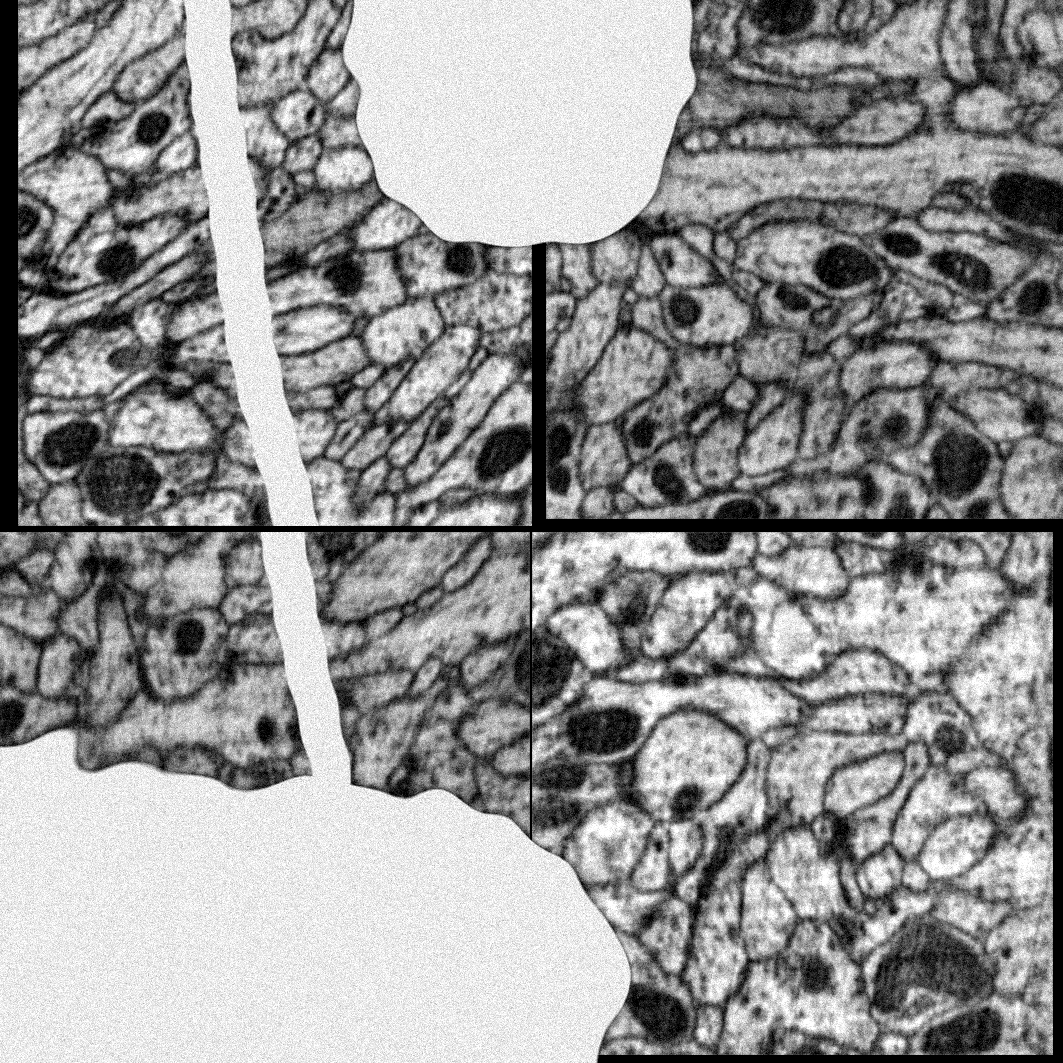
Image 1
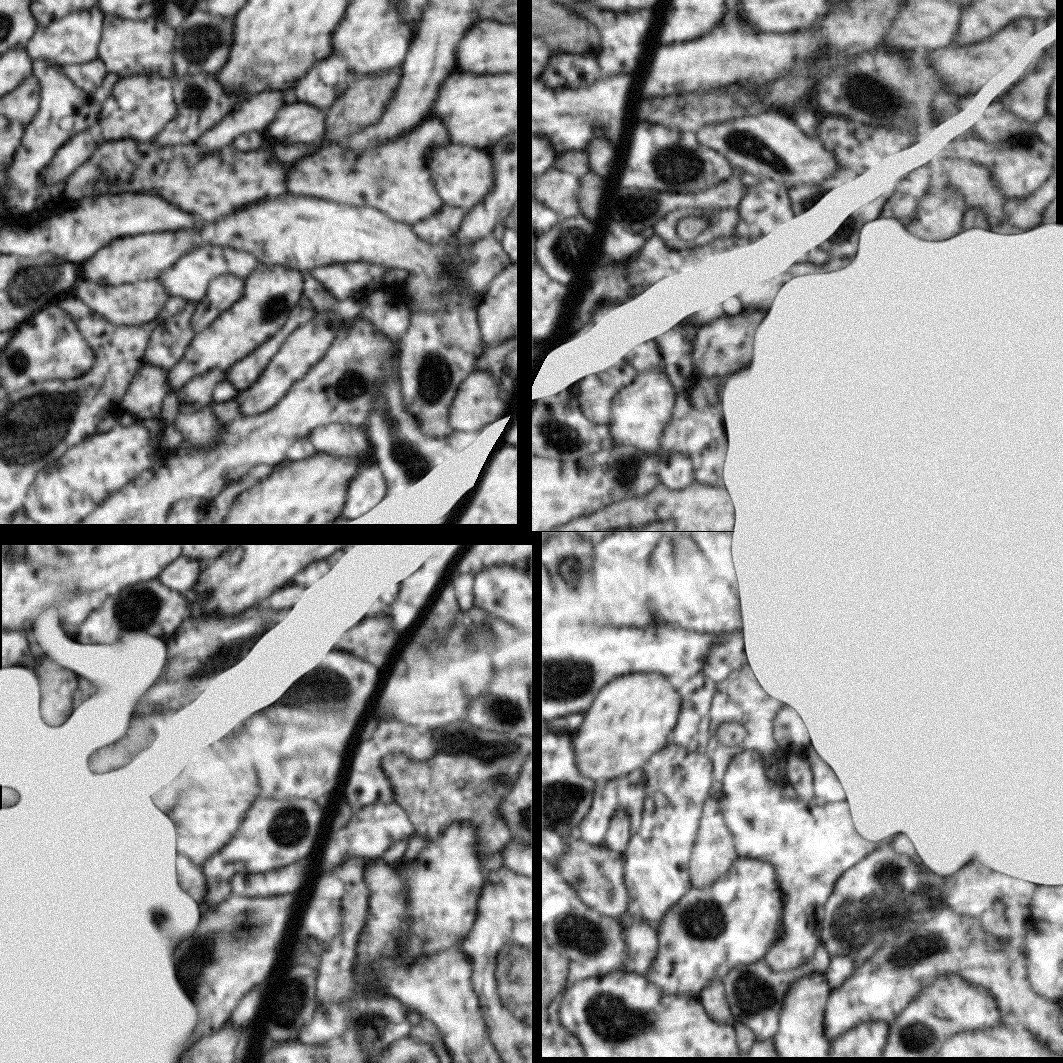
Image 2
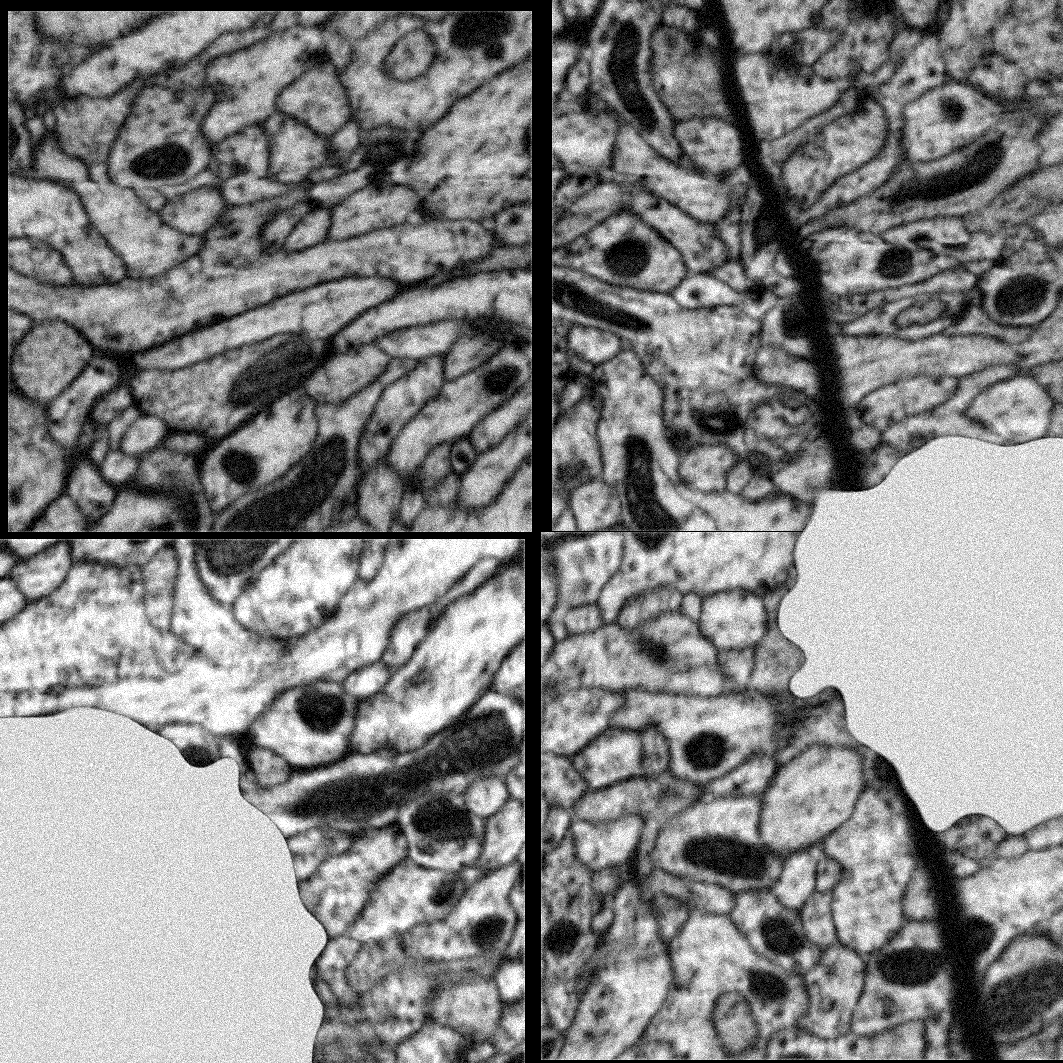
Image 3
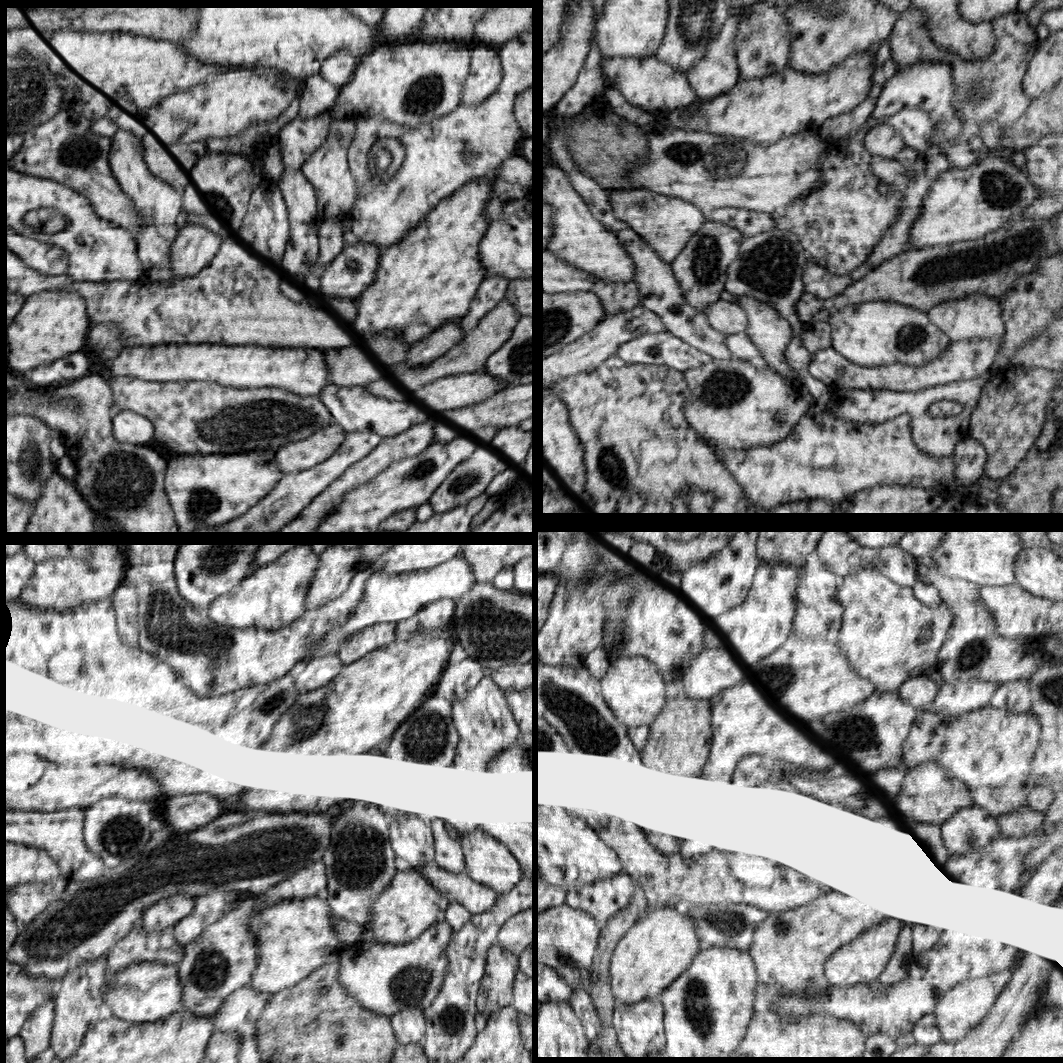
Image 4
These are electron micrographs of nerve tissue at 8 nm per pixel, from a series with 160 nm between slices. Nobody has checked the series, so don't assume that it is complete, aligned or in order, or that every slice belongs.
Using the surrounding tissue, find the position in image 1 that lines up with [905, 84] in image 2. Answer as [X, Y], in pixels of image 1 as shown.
[1062, 185]

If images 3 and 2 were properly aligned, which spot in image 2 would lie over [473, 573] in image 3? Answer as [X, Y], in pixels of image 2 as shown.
[255, 476]

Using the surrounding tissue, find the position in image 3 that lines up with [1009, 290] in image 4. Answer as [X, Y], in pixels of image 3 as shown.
[963, 198]

